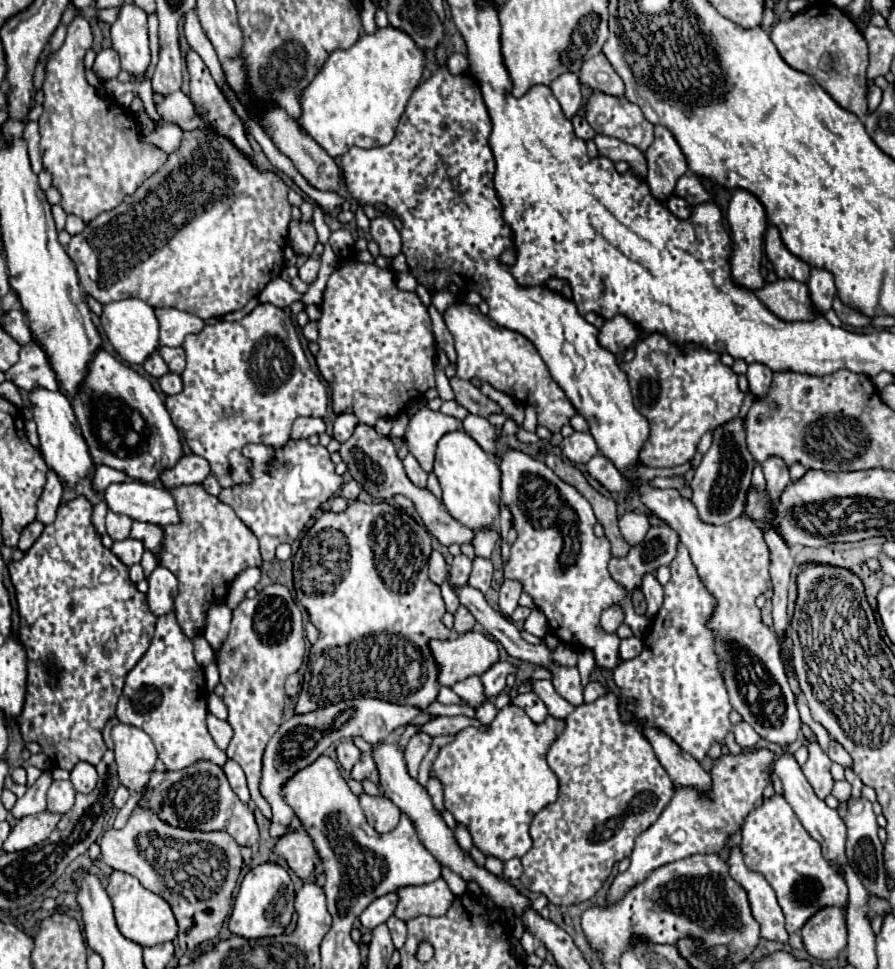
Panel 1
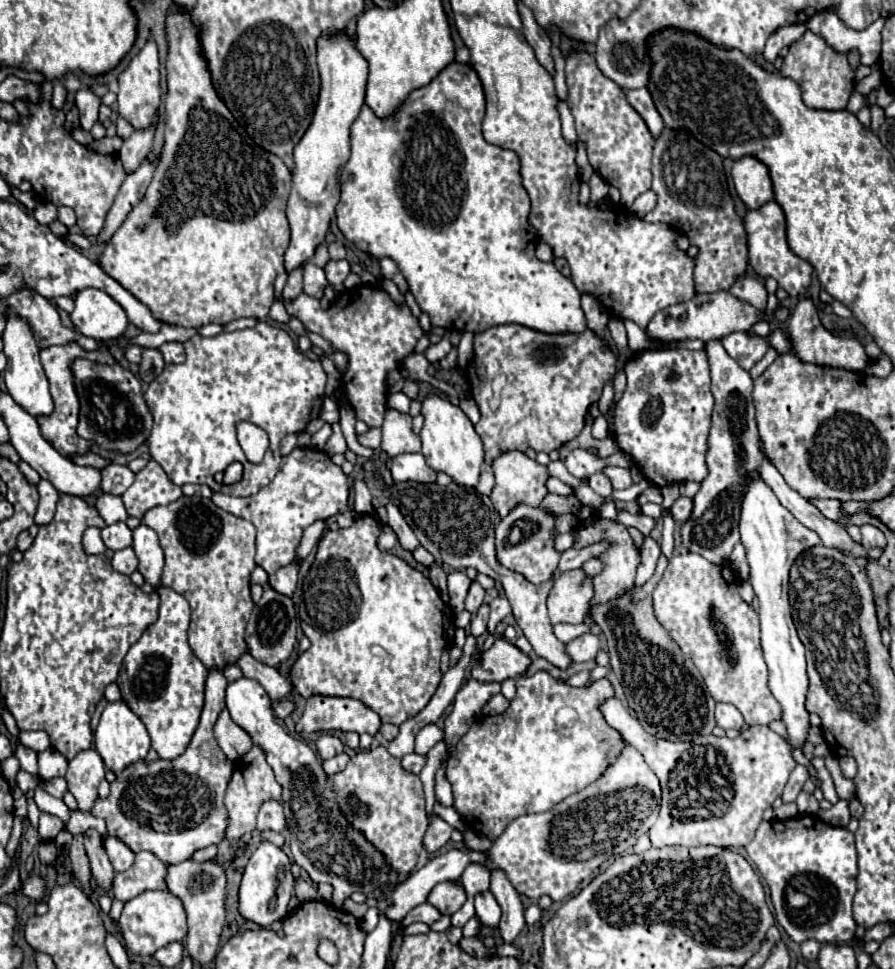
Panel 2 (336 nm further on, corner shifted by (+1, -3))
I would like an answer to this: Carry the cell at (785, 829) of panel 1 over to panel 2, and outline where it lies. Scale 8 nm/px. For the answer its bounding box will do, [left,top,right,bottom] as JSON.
[745,815,857,945]

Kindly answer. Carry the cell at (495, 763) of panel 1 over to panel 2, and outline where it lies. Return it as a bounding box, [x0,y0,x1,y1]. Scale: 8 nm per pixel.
[447,671,627,839]

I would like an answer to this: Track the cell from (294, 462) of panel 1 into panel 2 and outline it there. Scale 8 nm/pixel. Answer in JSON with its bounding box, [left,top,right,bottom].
[211,447,349,575]

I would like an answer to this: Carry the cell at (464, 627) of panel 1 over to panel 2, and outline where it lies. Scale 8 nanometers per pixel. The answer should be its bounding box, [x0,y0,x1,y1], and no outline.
[465,581,485,615]

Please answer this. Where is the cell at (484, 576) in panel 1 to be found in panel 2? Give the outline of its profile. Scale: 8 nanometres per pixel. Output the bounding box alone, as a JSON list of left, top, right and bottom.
[469,605,489,637]

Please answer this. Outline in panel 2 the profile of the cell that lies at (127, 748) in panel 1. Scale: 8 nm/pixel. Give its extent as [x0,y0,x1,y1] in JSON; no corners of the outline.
[95,699,151,773]

